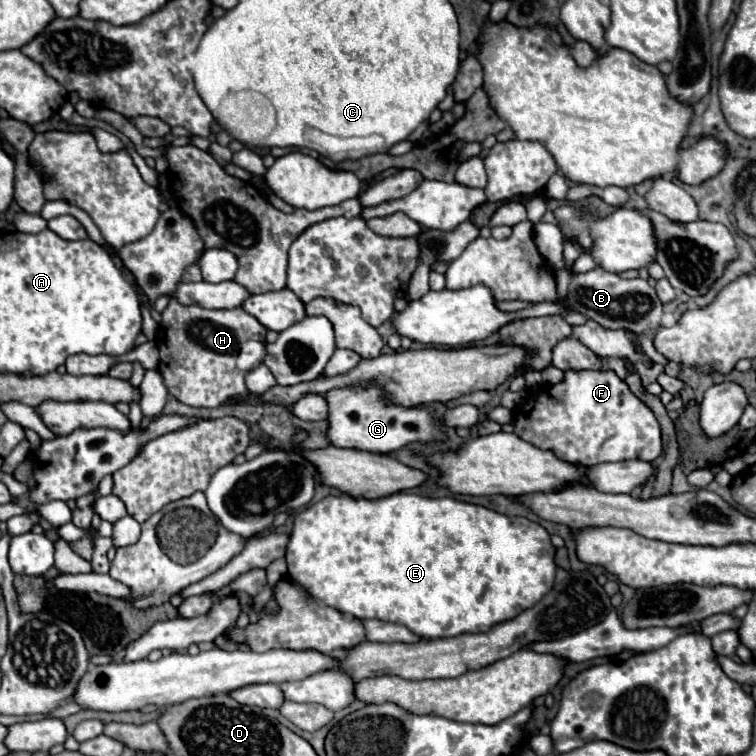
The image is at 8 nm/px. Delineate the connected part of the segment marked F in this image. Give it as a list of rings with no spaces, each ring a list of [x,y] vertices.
[[[566,372],[564,380],[556,386],[542,386],[538,392],[532,390],[516,410],[514,410],[514,434],[522,440],[538,446],[554,450],[562,460],[578,462],[584,466],[596,466],[602,462],[622,462],[622,460],[646,460],[652,462],[662,454],[660,426],[654,418],[652,410],[644,406],[614,372]]]

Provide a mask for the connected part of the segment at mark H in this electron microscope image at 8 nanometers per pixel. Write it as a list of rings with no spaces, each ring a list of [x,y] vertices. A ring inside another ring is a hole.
[[[172,296],[170,302],[168,302],[168,308],[162,312],[162,322],[160,322],[156,346],[158,346],[158,350],[160,350],[160,366],[158,366],[158,370],[160,370],[162,378],[164,378],[164,384],[166,384],[168,392],[170,392],[176,400],[180,400],[182,404],[188,404],[188,406],[208,406],[208,408],[210,408],[210,406],[224,406],[224,404],[230,402],[230,400],[242,400],[242,398],[248,396],[248,388],[246,388],[244,378],[246,378],[248,370],[252,370],[256,364],[262,362],[260,356],[264,356],[264,352],[266,352],[266,328],[264,328],[254,316],[250,316],[248,312],[244,312],[242,308],[234,308],[234,310],[206,310],[206,308],[200,308],[200,306],[184,306],[184,304],[180,304],[180,302]]]

